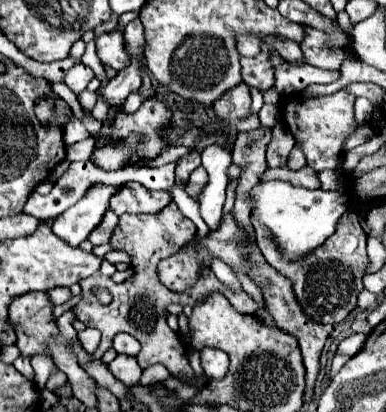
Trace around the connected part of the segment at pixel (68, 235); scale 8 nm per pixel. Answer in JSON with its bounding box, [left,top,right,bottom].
[52,186,114,248]

